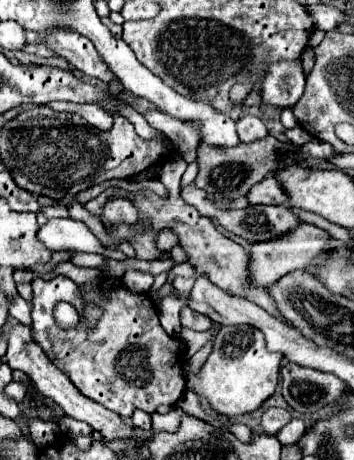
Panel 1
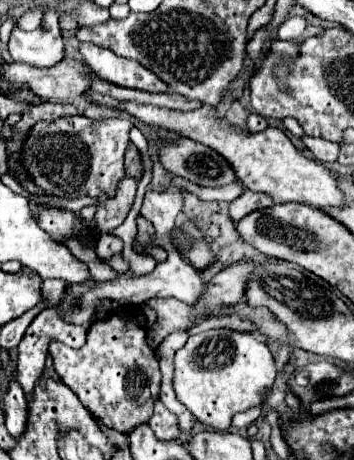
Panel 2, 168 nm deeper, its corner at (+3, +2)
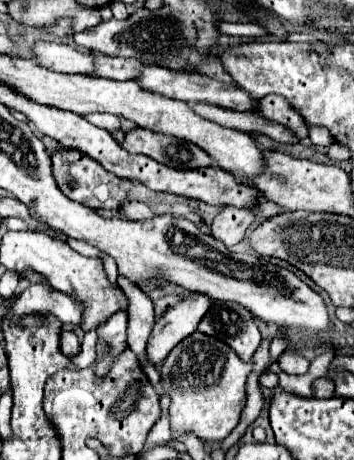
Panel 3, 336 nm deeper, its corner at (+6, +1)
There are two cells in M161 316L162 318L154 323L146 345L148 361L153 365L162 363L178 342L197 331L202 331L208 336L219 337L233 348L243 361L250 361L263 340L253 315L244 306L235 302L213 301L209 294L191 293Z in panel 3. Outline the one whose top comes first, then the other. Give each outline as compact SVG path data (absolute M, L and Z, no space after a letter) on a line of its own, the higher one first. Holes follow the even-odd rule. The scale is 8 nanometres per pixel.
M191 293L163 313L148 337L146 352L149 363L162 363L178 342L197 332L198 324L201 324L212 303L209 294Z
M213 301L197 331L219 337L243 361L250 361L263 340L253 315L235 302Z

